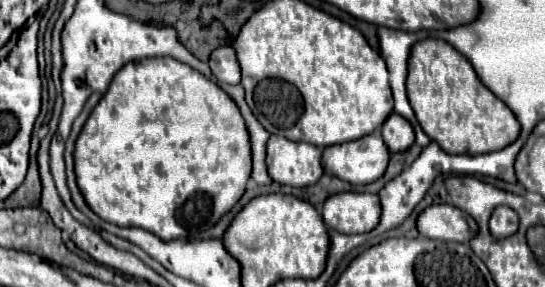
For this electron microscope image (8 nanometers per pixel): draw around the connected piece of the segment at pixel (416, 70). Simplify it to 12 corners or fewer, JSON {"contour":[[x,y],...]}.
{"contour":[[415,42],[407,98],[445,152],[475,156],[519,136],[513,112],[467,58]]}

